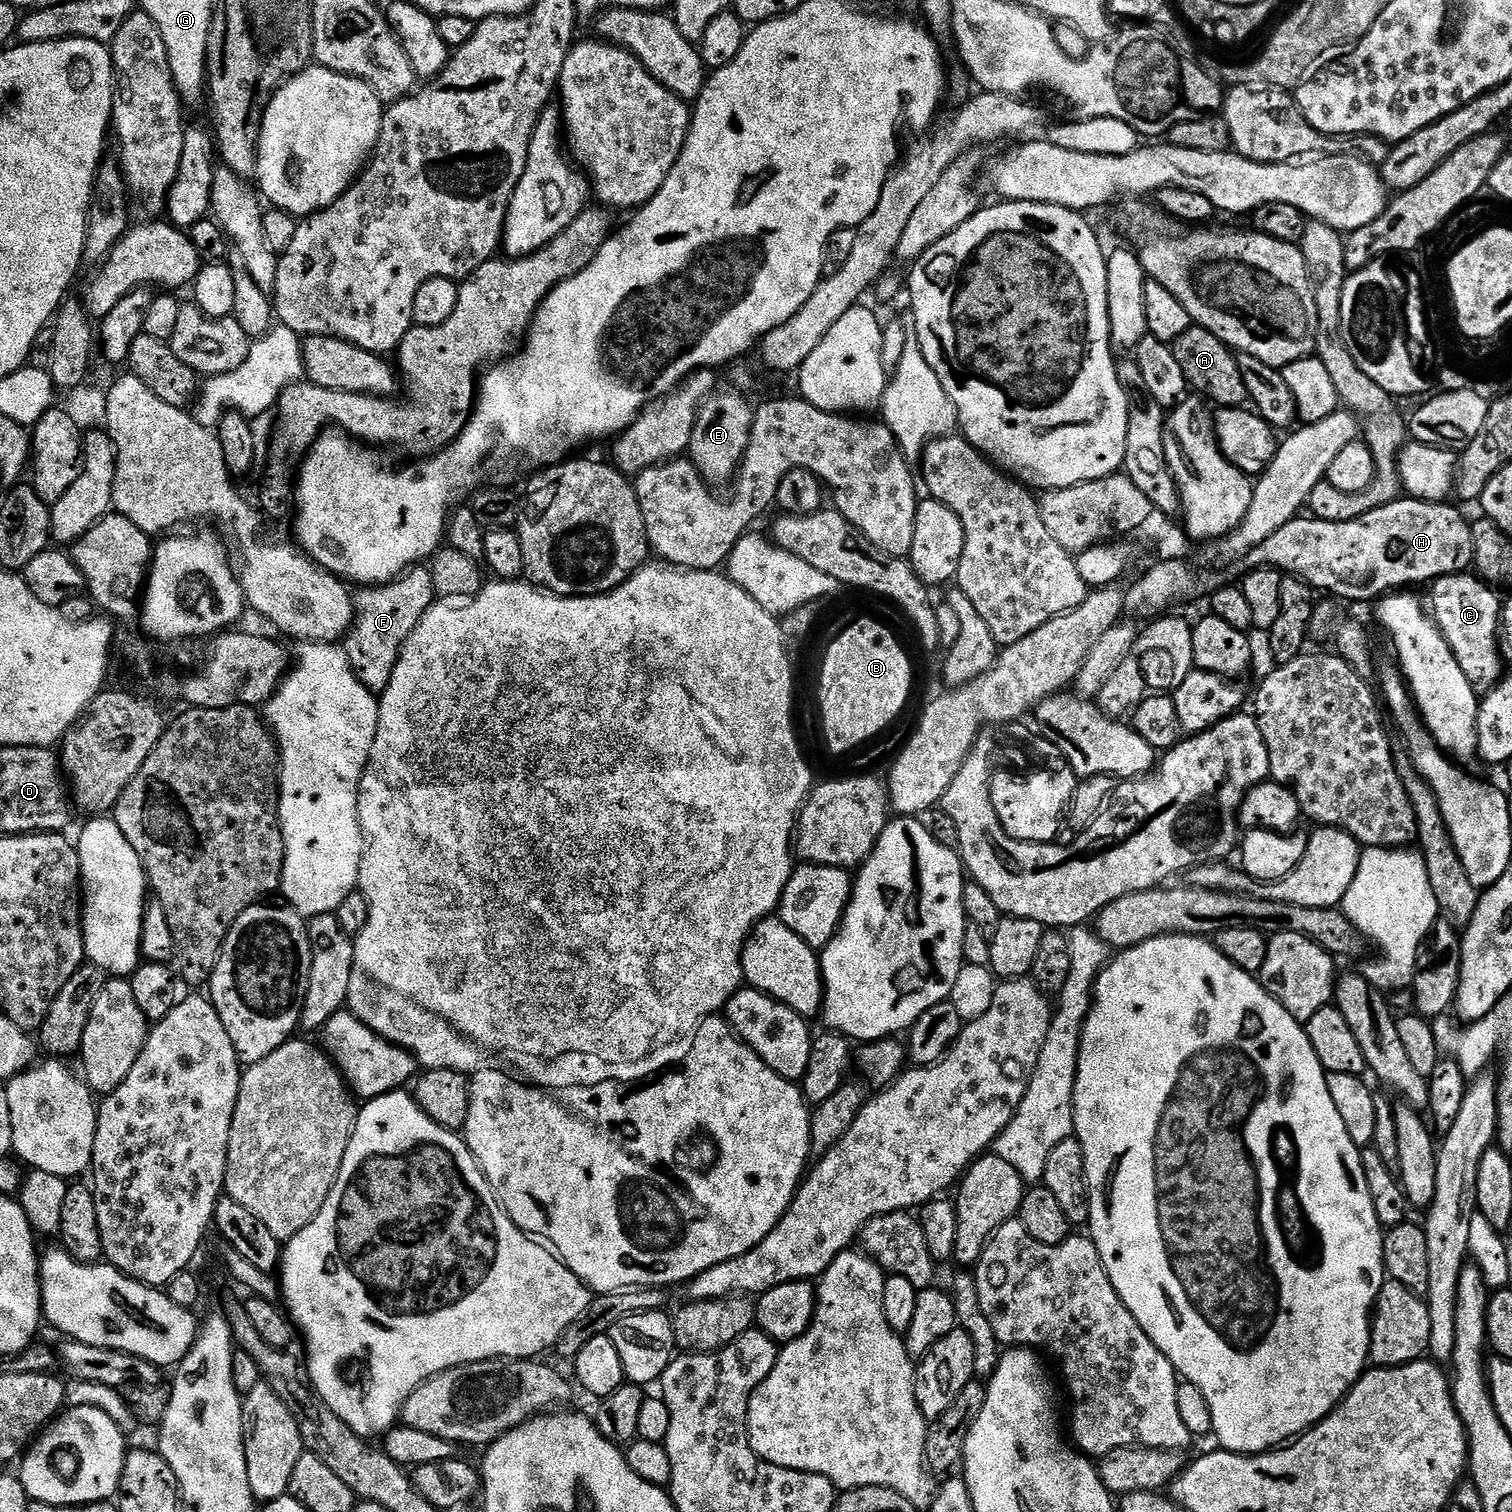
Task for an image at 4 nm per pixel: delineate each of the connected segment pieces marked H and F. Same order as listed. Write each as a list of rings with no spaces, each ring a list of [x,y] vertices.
[[[1401,498],[1395,500],[1394,502],[1390,502],[1386,506],[1378,506],[1374,510],[1370,510],[1366,514],[1362,514],[1362,518],[1354,518],[1350,522],[1322,522],[1321,520],[1316,520],[1311,514],[1301,514],[1296,517],[1295,520],[1291,520],[1290,522],[1286,522],[1286,526],[1282,526],[1282,530],[1274,530],[1274,534],[1270,534],[1270,538],[1266,538],[1266,542],[1262,542],[1262,546],[1254,546],[1250,549],[1245,556],[1242,558],[1242,564],[1245,564],[1245,569],[1255,570],[1258,568],[1274,568],[1277,572],[1285,575],[1285,576],[1297,576],[1300,580],[1305,580],[1308,585],[1315,590],[1317,593],[1320,592],[1329,592],[1329,597],[1335,598],[1337,596],[1340,600],[1372,600],[1375,601],[1377,598],[1383,597],[1385,594],[1391,593],[1393,590],[1404,590],[1409,586],[1407,584],[1424,584],[1427,585],[1429,582],[1433,580],[1437,580],[1439,576],[1452,576],[1455,572],[1468,572],[1469,569],[1473,567],[1472,563],[1472,555],[1474,554],[1474,542],[1472,541],[1472,526],[1469,520],[1469,517],[1464,517],[1462,513],[1459,512],[1456,508],[1451,508],[1451,503],[1441,502],[1439,504],[1435,504],[1434,502],[1430,502],[1429,500],[1413,500],[1411,498]]]
[[[417,566],[408,569],[403,576],[389,584],[364,586],[355,593],[356,620],[343,641],[344,652],[350,658],[350,666],[366,690],[382,693],[390,686],[390,676],[400,657],[402,646],[418,626],[422,614],[430,610],[438,597],[434,590],[431,567]]]

